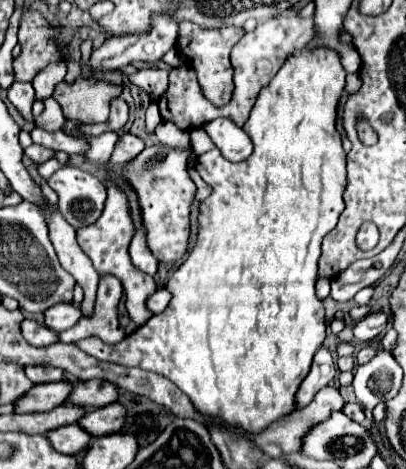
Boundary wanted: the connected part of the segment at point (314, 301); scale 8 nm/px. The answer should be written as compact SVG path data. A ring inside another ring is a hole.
M315 49L315 51L297 51L293 53L287 63L281 67L281 71L275 75L275 79L261 91L251 117L247 121L247 133L255 145L253 153L249 155L247 161L241 163L229 163L219 149L213 149L197 159L195 169L203 177L207 185L211 185L211 195L201 201L199 205L199 217L197 217L197 241L189 253L189 257L181 263L179 269L169 277L165 289L173 295L171 303L167 309L159 315L153 315L143 327L135 329L131 335L127 335L121 343L117 345L105 345L97 337L81 339L75 343L79 349L83 349L87 355L107 361L107 363L117 363L125 367L141 367L147 371L155 371L169 381L173 381L183 393L187 393L195 405L197 411L201 413L211 413L219 415L225 423L229 425L241 425L243 429L251 433L259 433L265 427L269 427L273 421L289 415L295 407L295 393L309 373L311 359L315 351L323 345L325 341L325 315L323 315L323 303L315 295L315 281L317 281L317 261L321 255L321 241L323 237L337 225L337 219L345 207L343 203L343 185L347 179L345 173L345 151L341 145L341 137L335 129L335 115L337 115L337 103L345 87L345 69L339 61L339 55L331 49Z

